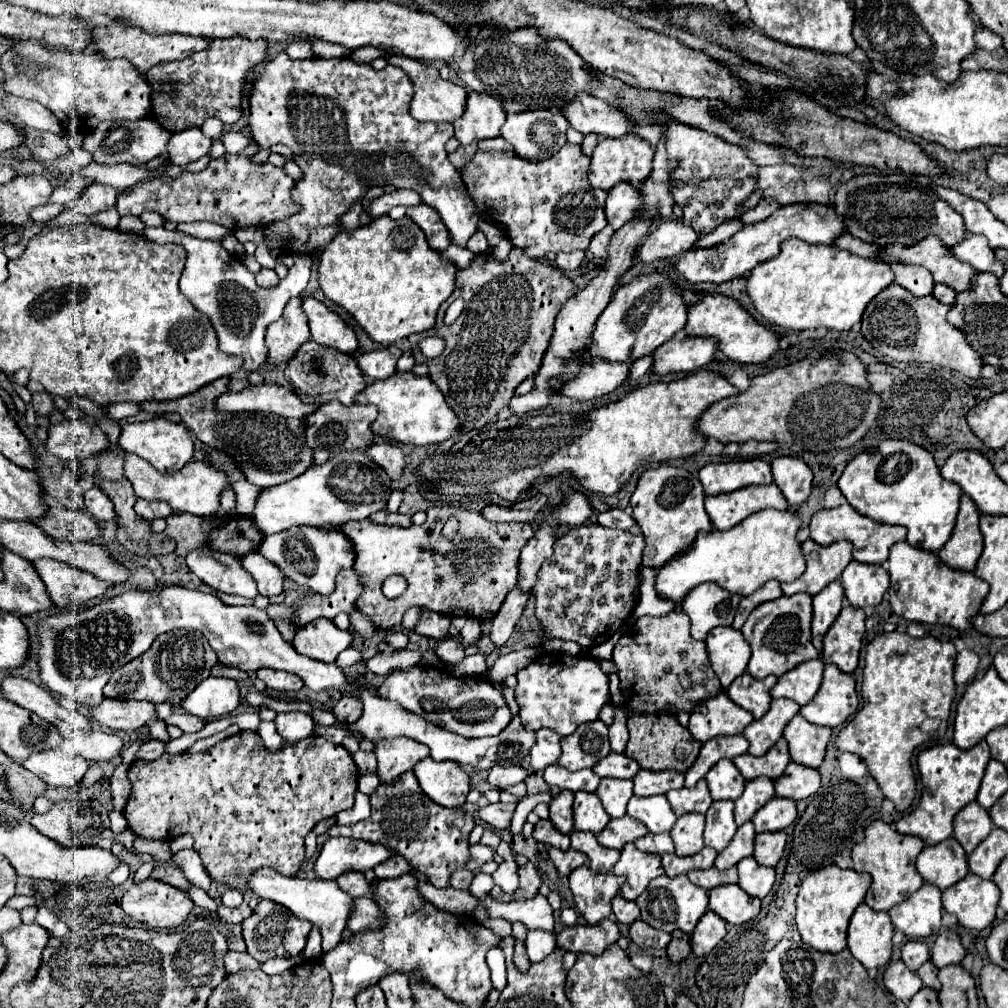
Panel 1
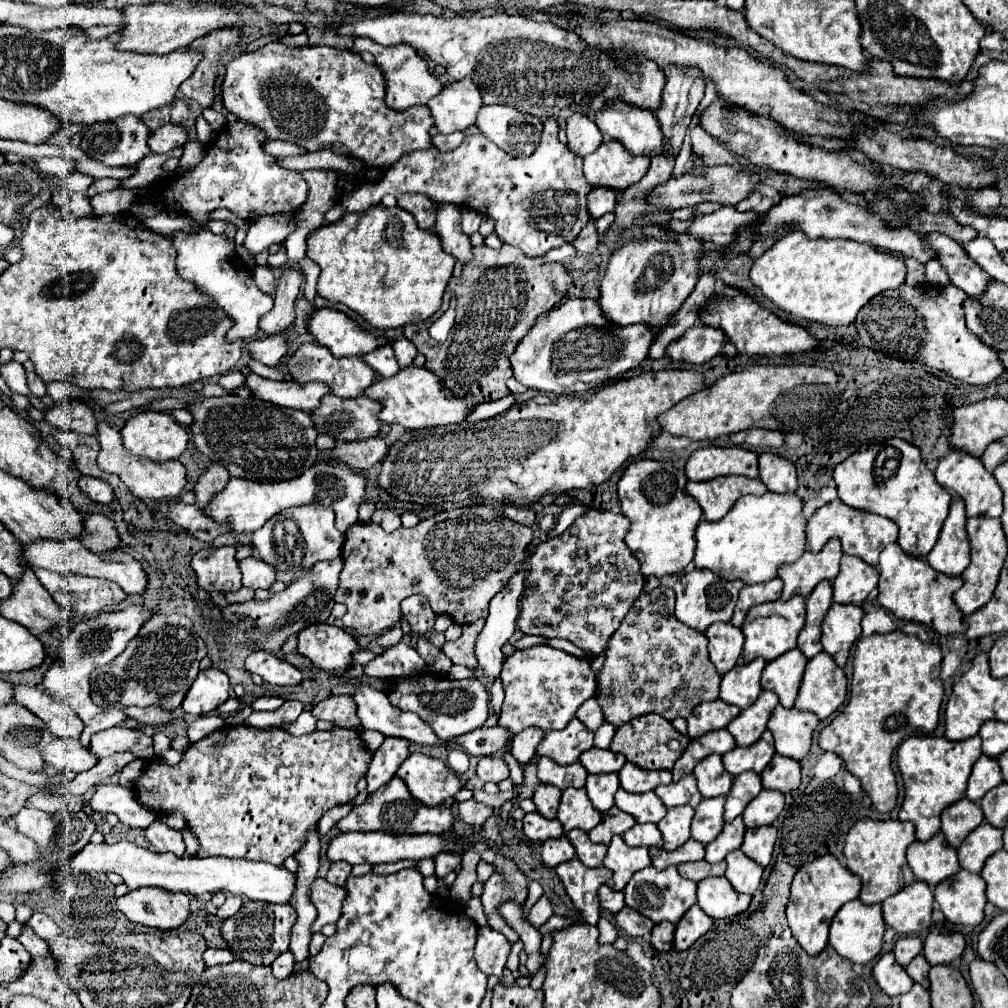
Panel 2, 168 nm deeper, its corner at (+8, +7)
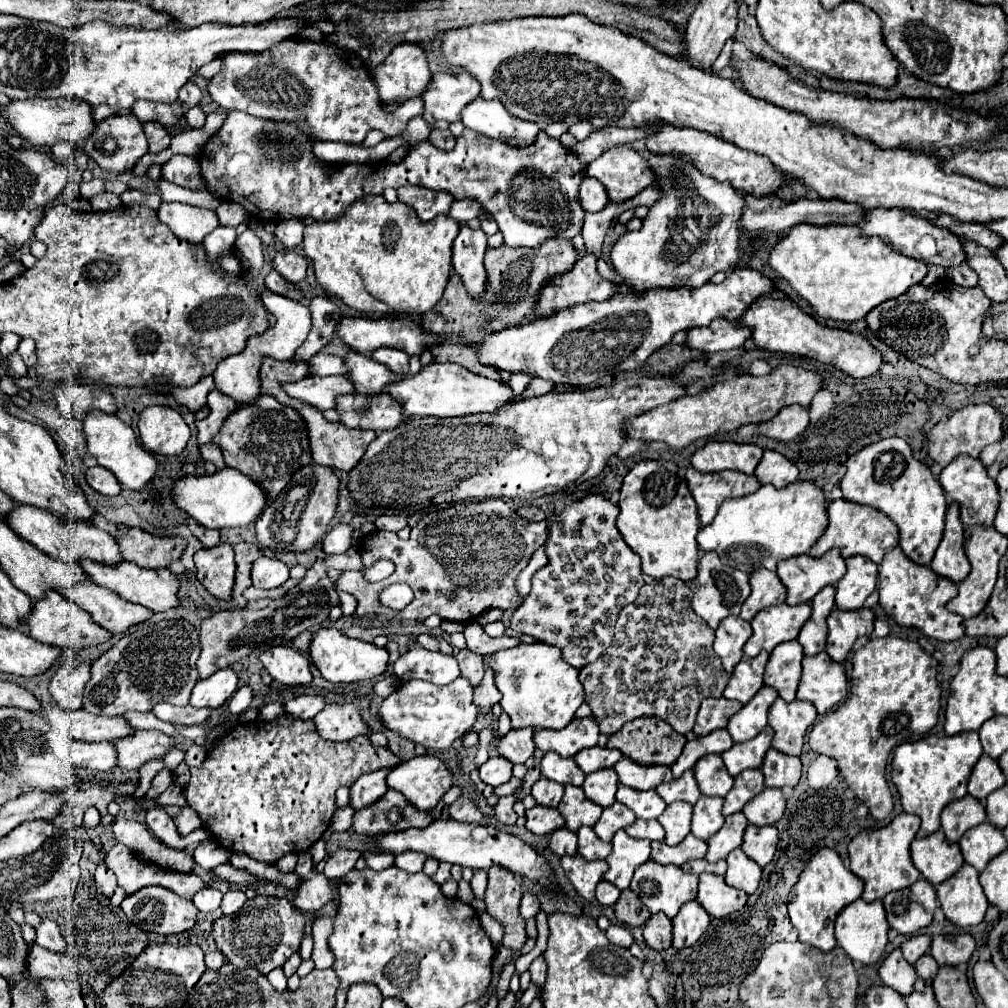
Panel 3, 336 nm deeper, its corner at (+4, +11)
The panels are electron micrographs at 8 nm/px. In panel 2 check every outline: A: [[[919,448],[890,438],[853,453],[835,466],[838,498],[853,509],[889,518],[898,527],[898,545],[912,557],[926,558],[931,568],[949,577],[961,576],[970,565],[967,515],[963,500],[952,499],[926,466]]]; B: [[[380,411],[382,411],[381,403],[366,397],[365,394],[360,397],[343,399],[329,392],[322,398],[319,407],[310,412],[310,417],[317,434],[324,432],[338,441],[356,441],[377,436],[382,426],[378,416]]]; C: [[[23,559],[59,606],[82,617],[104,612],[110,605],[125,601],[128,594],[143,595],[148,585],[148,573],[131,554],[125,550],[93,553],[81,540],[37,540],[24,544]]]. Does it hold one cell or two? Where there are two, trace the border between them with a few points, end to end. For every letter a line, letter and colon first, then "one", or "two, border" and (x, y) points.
A: two, border (952, 499), (938, 537), (926, 557)
B: one
C: two, border (31, 567), (39, 566), (63, 574), (72, 572), (107, 578), (127, 594)

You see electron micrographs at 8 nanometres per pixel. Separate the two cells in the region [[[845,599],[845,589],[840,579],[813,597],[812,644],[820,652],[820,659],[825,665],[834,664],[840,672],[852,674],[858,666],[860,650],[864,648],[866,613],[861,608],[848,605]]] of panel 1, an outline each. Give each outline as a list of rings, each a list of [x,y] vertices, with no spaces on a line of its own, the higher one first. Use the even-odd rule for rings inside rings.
[[[840,579],[827,585],[819,595],[813,597],[812,644],[818,652],[824,648],[824,637],[840,615],[845,605],[845,589]]]
[[[845,603],[839,617],[835,619],[824,637],[824,648],[820,653],[820,659],[825,665],[834,664],[840,672],[846,672],[846,674],[852,674],[855,671],[858,666],[860,650],[864,648],[864,636],[867,632],[865,629],[865,614],[863,609],[854,608]]]

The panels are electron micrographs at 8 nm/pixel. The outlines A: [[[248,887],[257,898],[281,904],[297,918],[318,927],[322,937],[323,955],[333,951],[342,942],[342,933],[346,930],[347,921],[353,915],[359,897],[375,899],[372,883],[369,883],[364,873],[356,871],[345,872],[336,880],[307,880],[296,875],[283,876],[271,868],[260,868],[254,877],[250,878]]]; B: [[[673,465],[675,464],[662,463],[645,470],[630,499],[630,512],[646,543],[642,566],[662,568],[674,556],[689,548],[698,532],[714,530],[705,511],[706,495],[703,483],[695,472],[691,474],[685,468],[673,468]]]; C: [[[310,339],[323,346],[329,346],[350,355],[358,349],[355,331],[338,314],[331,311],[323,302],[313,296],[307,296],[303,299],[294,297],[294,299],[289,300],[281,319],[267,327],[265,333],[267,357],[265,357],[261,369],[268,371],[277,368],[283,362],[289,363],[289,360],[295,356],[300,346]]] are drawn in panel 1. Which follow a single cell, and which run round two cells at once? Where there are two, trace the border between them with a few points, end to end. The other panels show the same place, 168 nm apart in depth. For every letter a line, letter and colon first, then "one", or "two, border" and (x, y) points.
A: two, border (336, 880), (345, 891), (357, 899)
B: one
C: two, border (302, 299), (301, 309), (306, 317), (311, 338)

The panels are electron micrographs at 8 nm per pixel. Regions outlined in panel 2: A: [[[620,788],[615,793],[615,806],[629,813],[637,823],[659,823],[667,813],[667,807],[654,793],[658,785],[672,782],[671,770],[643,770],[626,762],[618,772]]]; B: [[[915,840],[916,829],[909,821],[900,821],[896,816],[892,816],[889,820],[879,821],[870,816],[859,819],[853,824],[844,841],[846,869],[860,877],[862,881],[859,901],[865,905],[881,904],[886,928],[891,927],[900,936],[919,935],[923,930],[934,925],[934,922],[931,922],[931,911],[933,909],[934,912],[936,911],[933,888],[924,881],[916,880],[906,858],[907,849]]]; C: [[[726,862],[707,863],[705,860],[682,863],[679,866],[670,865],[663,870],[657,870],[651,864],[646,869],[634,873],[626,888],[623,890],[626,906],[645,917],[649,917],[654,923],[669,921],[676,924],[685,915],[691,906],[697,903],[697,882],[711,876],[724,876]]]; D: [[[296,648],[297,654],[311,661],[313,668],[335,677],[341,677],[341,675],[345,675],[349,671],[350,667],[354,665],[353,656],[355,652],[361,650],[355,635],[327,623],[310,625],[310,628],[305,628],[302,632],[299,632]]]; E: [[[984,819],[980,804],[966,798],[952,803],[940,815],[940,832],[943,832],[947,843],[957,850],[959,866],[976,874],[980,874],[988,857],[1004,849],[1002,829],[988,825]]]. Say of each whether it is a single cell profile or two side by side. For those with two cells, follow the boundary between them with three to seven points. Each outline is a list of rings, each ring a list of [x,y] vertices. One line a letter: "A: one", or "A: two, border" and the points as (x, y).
A: two, border (620, 788), (622, 787), (628, 792), (633, 793), (653, 791)
B: two, border (916, 880), (887, 896), (880, 903)
C: two, border (678, 866), (677, 871), (682, 876), (696, 882)
D: one
E: two, border (983, 819), (960, 843), (957, 849)

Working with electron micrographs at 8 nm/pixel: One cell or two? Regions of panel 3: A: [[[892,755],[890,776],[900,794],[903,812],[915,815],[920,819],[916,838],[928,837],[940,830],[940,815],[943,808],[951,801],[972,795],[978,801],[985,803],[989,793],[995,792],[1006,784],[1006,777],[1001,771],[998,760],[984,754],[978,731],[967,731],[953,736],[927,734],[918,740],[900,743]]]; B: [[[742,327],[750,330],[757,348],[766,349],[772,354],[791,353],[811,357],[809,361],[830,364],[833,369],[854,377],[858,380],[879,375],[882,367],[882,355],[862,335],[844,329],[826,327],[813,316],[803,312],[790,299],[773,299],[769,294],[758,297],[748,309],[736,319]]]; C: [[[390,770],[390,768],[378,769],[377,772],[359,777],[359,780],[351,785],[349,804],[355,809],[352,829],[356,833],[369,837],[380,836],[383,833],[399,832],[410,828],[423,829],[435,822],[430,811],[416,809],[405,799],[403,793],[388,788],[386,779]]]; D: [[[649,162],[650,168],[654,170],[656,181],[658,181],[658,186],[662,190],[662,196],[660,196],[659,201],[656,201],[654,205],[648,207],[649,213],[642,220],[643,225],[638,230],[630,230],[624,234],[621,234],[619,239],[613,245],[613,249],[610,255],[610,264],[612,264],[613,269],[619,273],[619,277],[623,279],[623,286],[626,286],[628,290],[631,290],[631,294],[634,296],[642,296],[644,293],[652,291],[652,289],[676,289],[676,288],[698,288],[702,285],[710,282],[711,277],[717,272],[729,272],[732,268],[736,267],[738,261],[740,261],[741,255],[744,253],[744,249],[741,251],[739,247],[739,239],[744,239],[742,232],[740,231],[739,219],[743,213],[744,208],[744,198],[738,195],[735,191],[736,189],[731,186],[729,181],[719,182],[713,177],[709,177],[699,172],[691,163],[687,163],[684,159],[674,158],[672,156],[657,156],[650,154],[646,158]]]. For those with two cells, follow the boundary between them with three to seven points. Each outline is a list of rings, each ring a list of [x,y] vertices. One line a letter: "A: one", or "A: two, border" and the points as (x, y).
A: two, border (983, 754), (976, 760), (968, 776), (968, 794)
B: one
C: two, border (387, 787), (379, 798), (355, 810)
D: one

